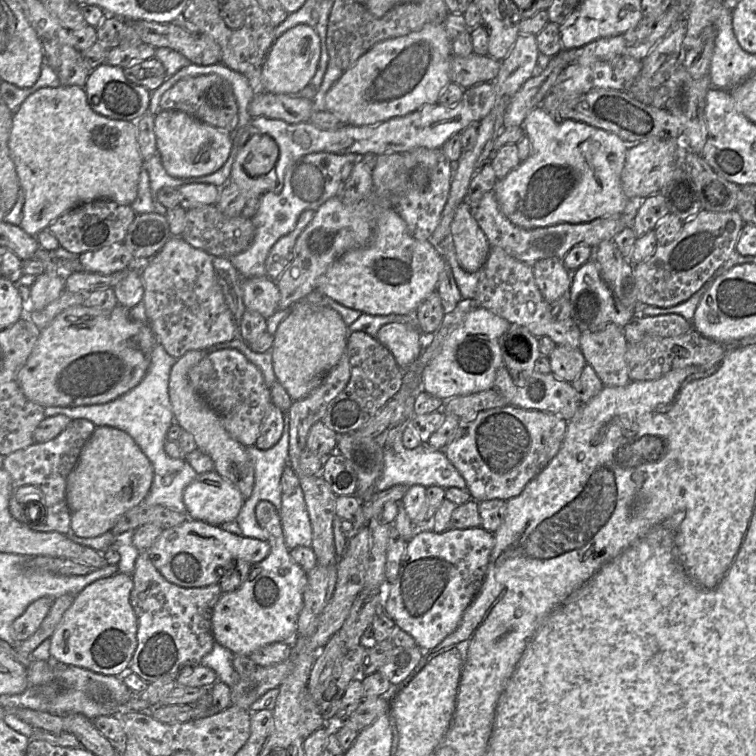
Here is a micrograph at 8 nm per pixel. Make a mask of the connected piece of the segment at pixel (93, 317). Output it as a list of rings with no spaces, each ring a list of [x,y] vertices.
[[[85,305],[72,306],[59,313],[41,330],[32,352],[18,373],[18,383],[30,401],[45,408],[104,404],[140,383],[149,368],[156,342],[156,336],[149,324],[131,318],[129,310],[122,305],[117,305],[113,310]]]

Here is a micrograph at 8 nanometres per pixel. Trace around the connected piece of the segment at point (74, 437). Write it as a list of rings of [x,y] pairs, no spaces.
[[[72,419],[67,427],[54,439],[51,439],[44,443],[33,443],[30,446],[17,450],[4,457],[3,469],[6,470],[12,480],[12,496],[17,497],[17,488],[21,487],[26,492],[27,503],[25,507],[30,504],[31,507],[36,507],[35,503],[43,503],[46,509],[46,521],[45,524],[39,525],[36,523],[36,528],[29,523],[25,522],[24,525],[37,532],[58,532],[67,535],[71,532],[70,512],[66,502],[66,482],[69,473],[75,467],[80,452],[88,441],[96,426],[86,419]]]

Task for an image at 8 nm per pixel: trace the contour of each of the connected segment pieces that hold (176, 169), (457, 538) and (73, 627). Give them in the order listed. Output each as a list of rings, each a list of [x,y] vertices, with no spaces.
[[[159,111],[155,115],[156,147],[166,172],[175,178],[210,175],[227,161],[232,135],[180,111]]]
[[[481,526],[468,529],[448,529],[442,533],[417,527],[414,536],[407,542],[396,580],[388,584],[385,612],[400,629],[413,637],[422,651],[434,649],[457,629],[463,612],[482,587],[494,543],[494,535]]]
[[[116,573],[79,592],[50,637],[52,660],[103,675],[121,676],[129,669],[137,648],[138,620],[130,603],[132,575]]]

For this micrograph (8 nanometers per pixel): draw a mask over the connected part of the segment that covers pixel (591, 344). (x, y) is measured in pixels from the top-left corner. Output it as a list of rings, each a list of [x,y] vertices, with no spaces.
[[[610,323],[597,332],[583,331],[579,348],[603,386],[622,387],[631,381],[625,359],[627,341],[622,327]]]

